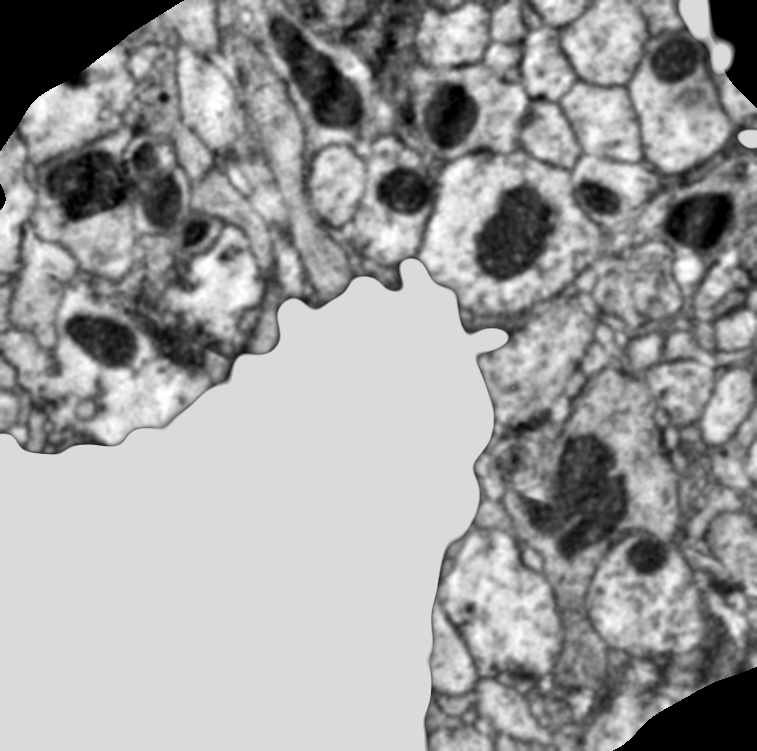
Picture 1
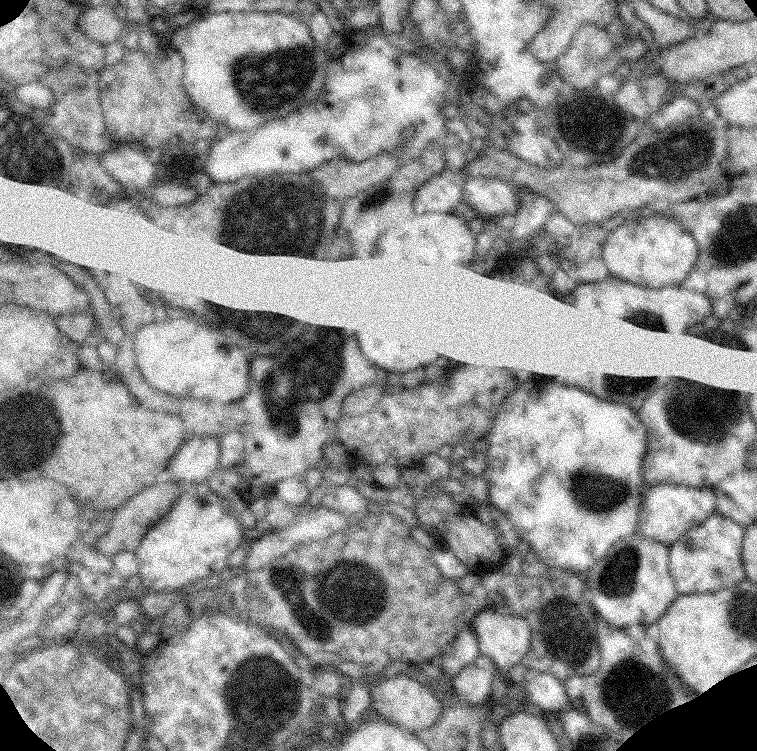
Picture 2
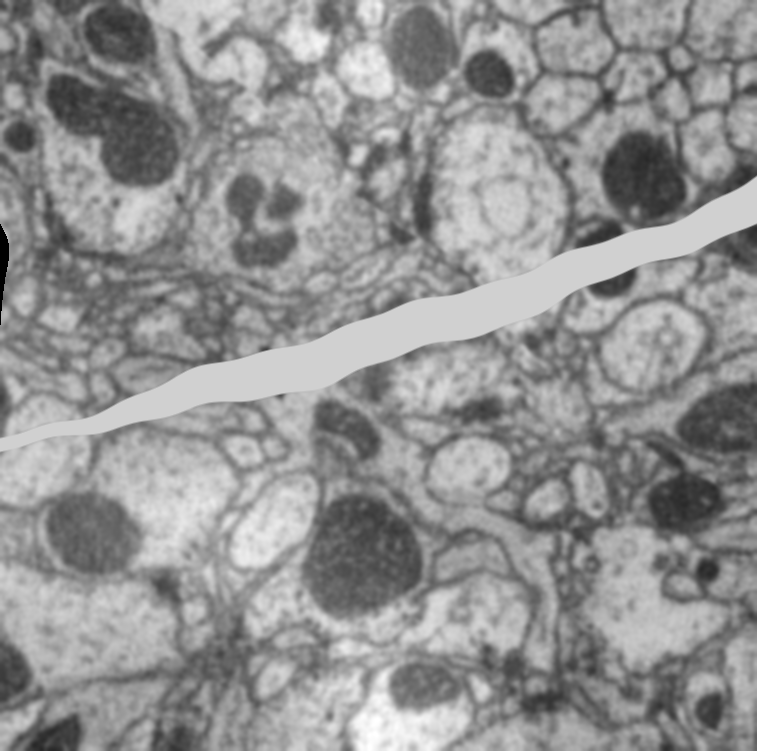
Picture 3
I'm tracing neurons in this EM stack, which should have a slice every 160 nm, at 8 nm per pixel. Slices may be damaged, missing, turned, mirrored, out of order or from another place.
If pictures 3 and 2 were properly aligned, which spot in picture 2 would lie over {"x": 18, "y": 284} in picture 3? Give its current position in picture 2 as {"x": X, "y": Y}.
{"x": 82, "y": 651}

